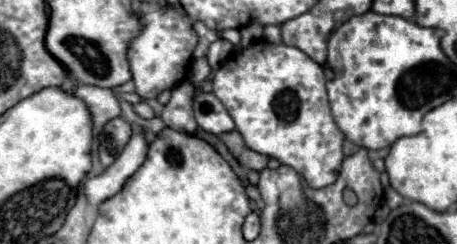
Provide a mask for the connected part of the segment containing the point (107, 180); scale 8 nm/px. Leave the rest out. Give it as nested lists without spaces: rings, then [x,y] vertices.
[[[142,133],[130,137],[126,149],[116,157],[116,161],[106,169],[106,173],[84,181],[84,195],[88,203],[98,207],[102,201],[118,193],[126,183],[126,179],[132,177],[136,169],[144,163],[146,153],[148,153],[148,143],[142,137]]]

